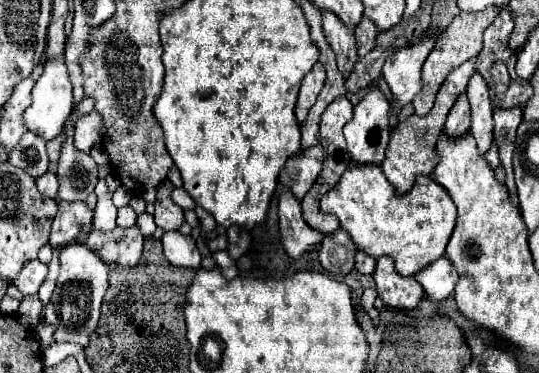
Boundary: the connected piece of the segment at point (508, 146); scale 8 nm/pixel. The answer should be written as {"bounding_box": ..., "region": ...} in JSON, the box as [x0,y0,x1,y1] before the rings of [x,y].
{"bounding_box":[494,108,522,192],"region":[[[508,108],[494,112],[494,142],[498,146],[498,154],[506,170],[506,186],[510,192],[516,190],[512,172],[512,152],[514,152],[516,128],[520,122],[522,122],[522,108]]]}

